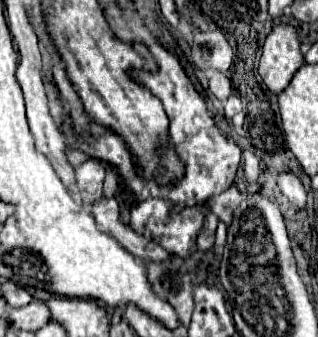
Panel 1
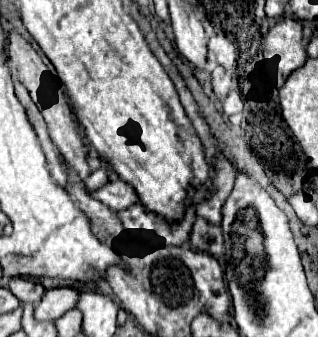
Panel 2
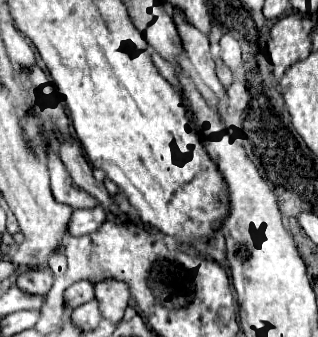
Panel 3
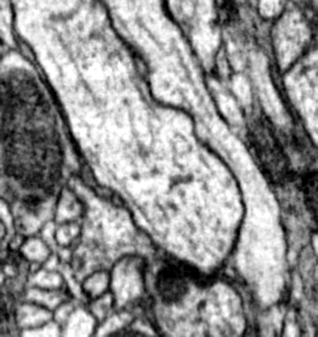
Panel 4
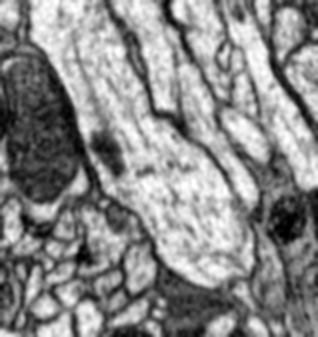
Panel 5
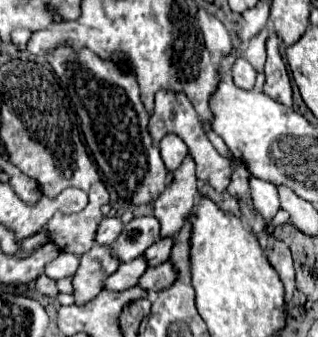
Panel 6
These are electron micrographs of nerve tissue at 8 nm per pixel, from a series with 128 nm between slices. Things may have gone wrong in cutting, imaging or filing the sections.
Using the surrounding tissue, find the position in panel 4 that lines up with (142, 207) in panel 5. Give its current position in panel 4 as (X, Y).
(142, 210)

